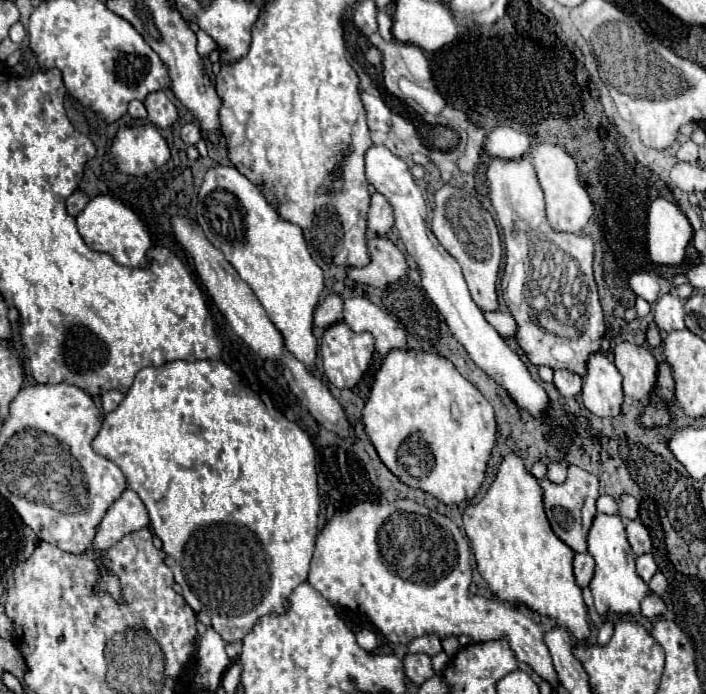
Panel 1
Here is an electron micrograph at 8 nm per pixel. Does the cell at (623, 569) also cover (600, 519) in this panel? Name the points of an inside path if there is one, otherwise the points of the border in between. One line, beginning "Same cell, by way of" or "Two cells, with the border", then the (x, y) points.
Same cell, by way of (612, 556)

